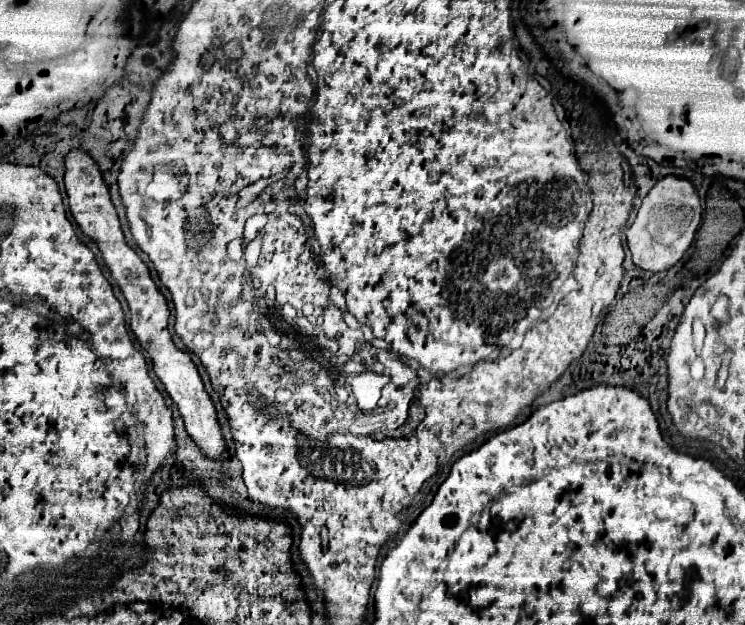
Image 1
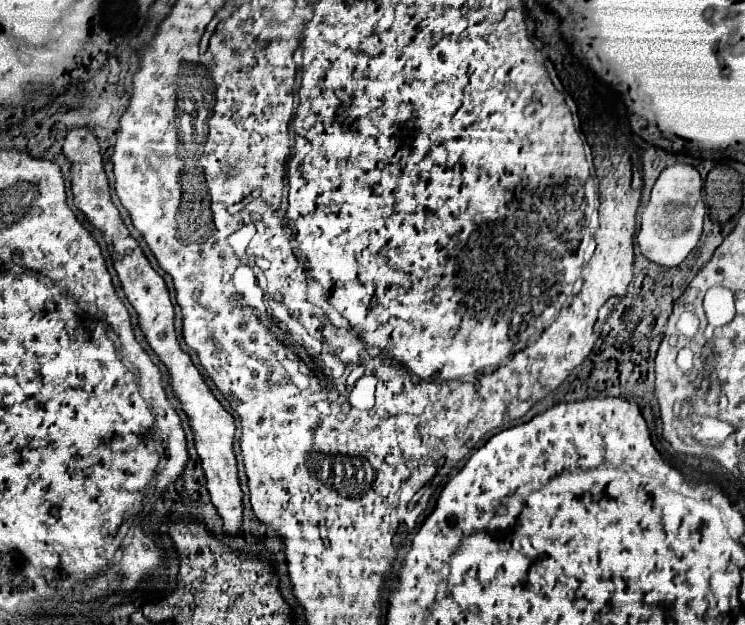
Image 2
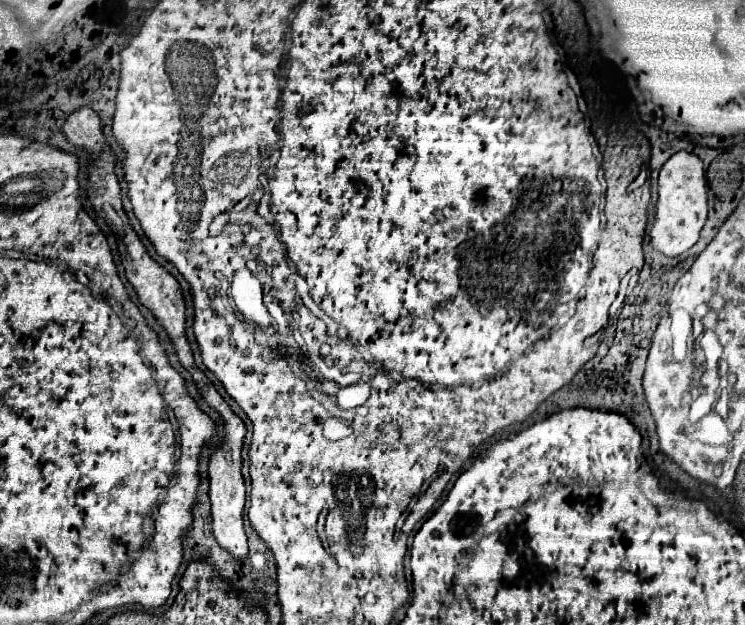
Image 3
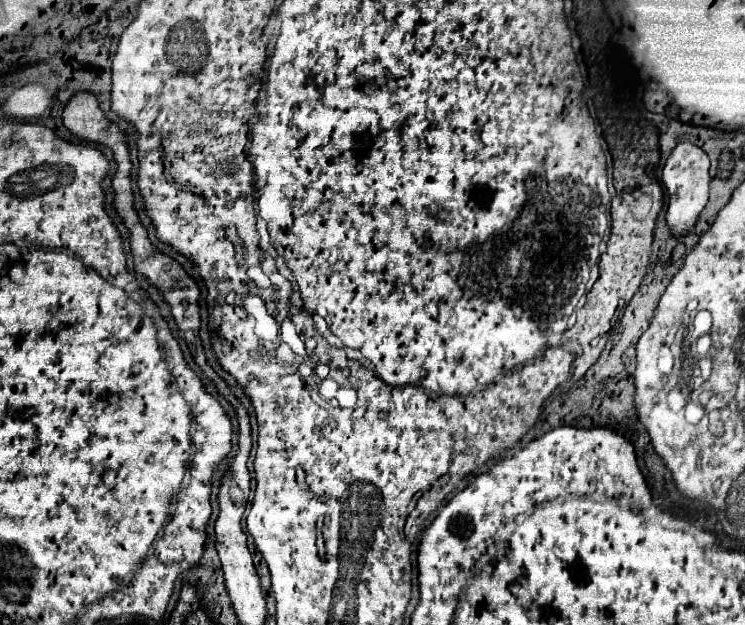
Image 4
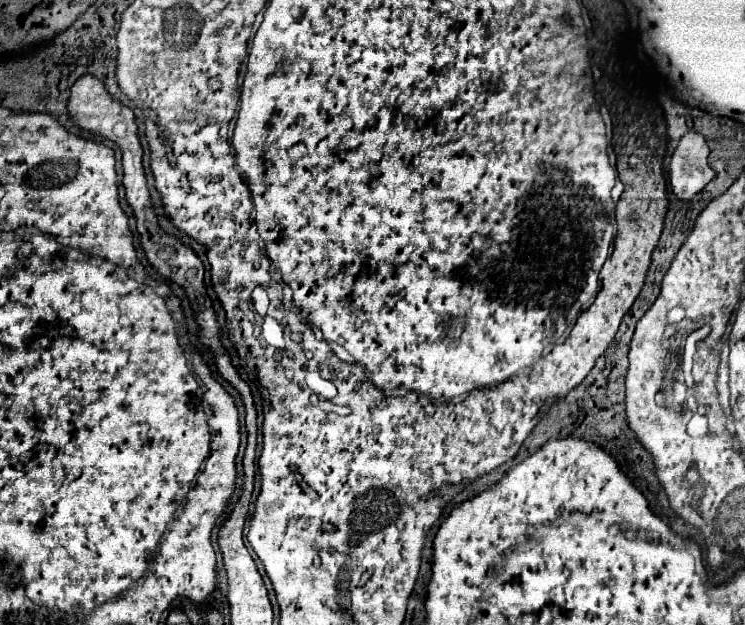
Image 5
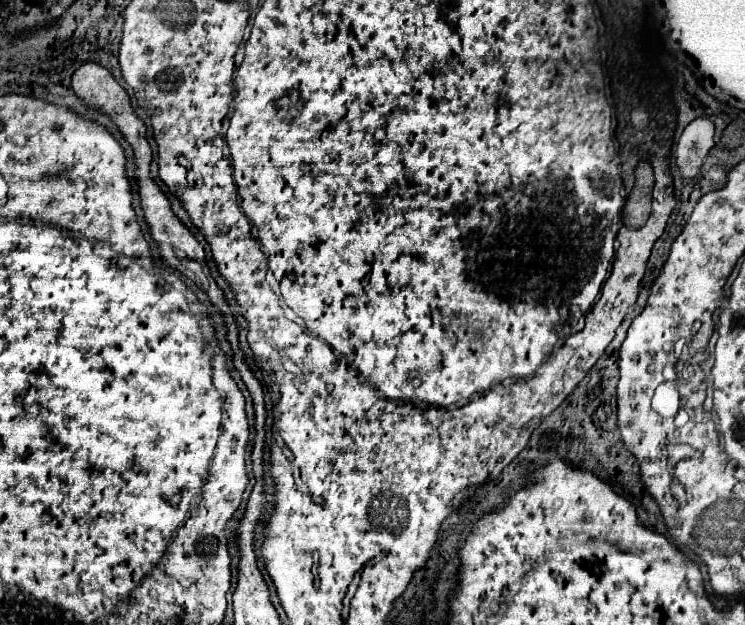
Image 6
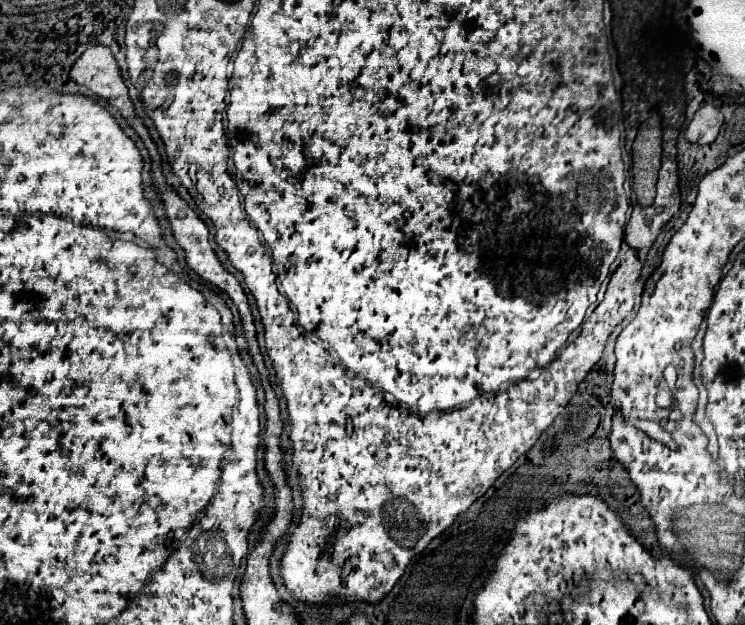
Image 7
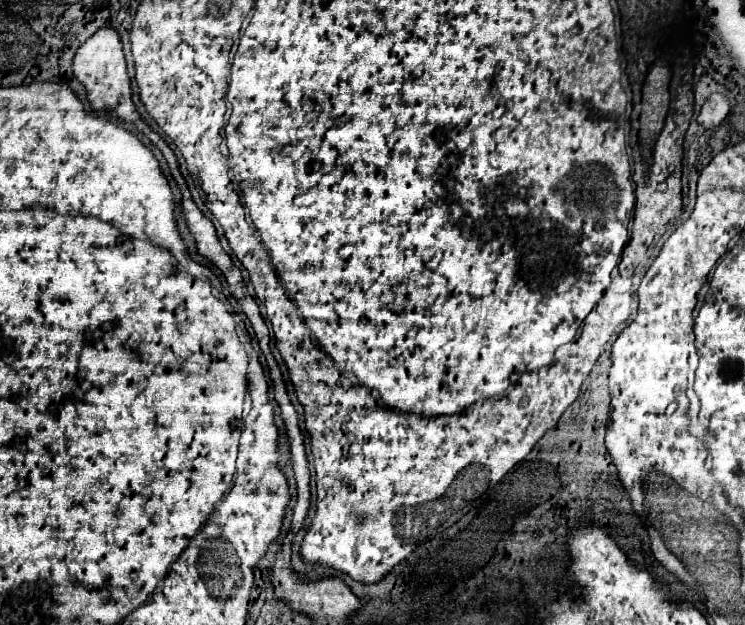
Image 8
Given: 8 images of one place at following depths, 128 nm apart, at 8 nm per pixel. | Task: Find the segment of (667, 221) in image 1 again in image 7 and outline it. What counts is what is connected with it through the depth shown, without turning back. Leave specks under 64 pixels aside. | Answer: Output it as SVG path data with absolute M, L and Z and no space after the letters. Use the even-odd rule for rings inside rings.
M704 104L688 124L686 138L692 144L710 144L716 140L722 122L724 122L724 116L720 108L714 104Z

